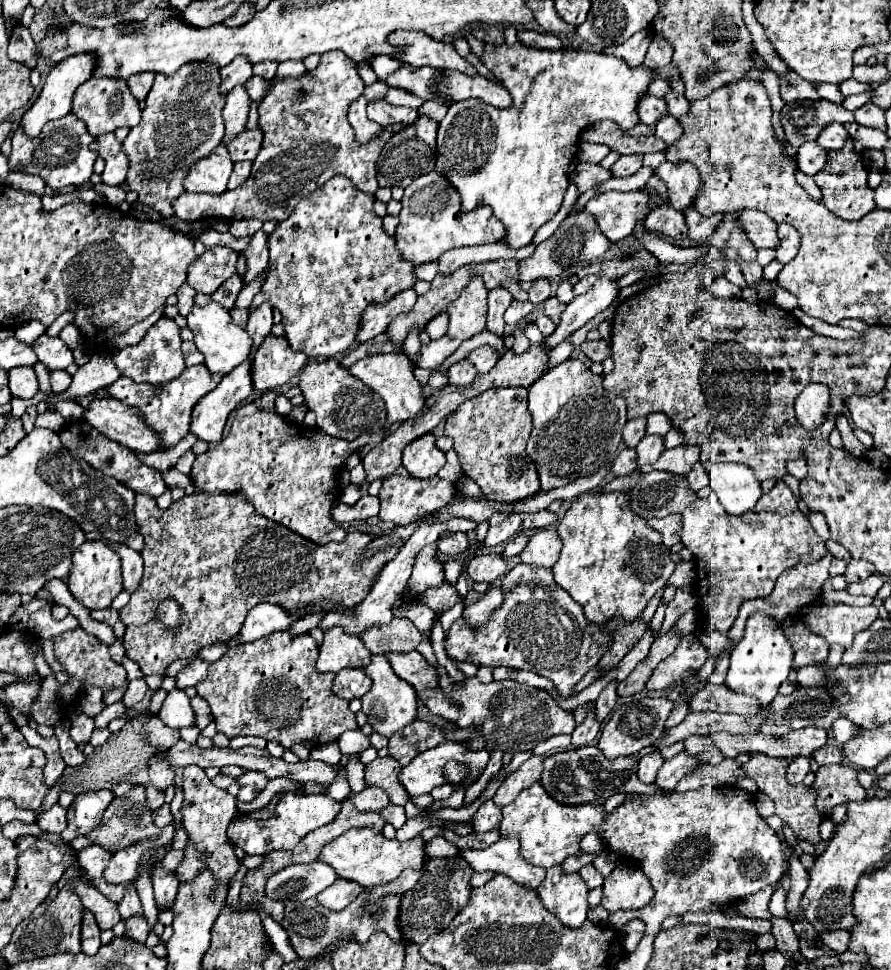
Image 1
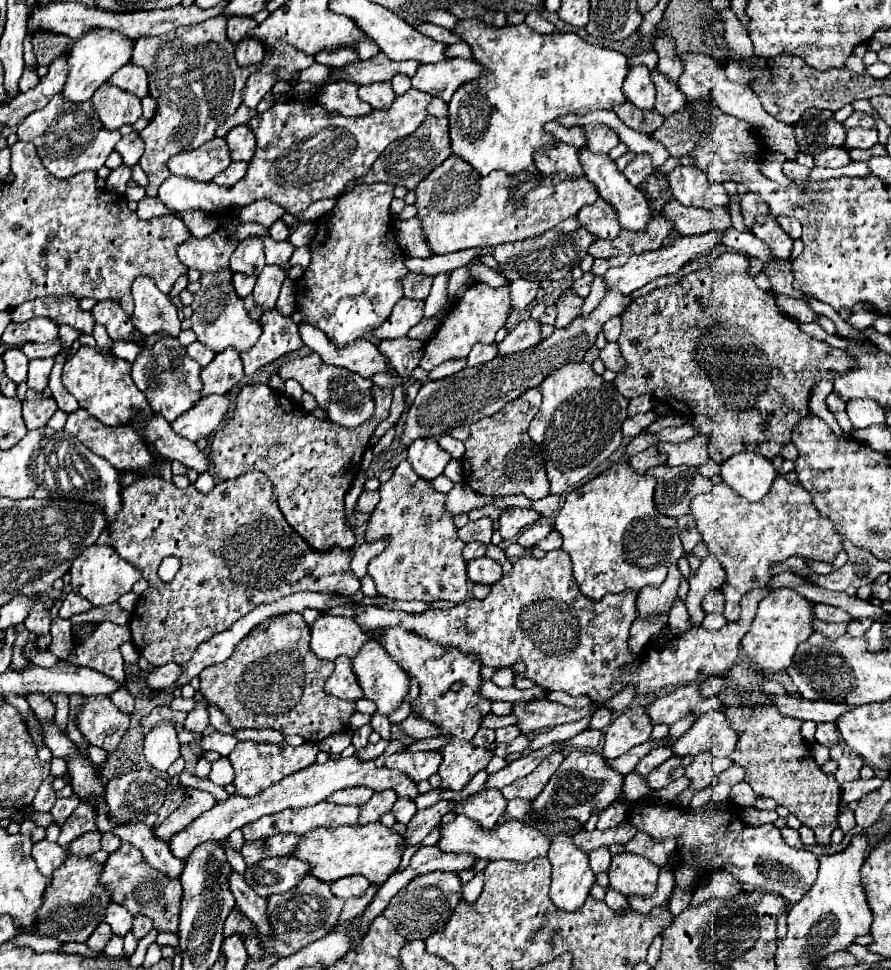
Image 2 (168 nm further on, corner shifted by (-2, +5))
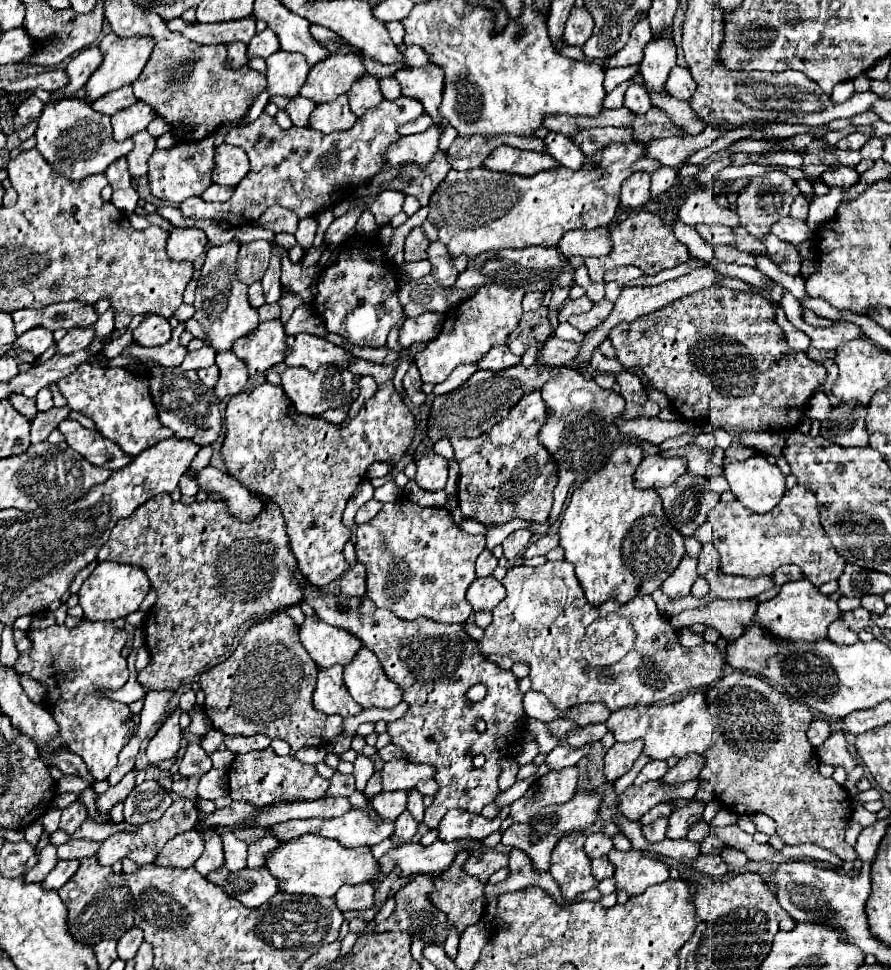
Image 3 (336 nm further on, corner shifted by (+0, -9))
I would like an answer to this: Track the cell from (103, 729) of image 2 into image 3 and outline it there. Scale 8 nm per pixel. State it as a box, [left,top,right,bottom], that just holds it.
[14,619,136,781]

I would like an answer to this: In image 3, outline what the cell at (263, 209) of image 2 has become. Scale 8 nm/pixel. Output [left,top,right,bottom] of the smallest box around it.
[258,205,298,233]

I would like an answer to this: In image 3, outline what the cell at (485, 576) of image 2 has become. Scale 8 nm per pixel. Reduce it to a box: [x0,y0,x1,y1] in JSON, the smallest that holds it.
[466,577,504,611]

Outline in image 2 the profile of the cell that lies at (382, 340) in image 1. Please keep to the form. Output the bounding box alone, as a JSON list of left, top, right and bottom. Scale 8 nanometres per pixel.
[378,335,424,377]

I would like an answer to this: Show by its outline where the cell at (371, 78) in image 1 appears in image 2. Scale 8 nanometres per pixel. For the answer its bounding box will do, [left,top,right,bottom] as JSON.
[314,49,360,67]

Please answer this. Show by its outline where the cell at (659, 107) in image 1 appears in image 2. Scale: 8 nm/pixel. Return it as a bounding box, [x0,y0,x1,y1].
[622,65,656,111]

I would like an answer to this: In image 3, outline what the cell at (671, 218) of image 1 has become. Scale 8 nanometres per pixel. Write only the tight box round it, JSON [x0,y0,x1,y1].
[696,225,736,245]

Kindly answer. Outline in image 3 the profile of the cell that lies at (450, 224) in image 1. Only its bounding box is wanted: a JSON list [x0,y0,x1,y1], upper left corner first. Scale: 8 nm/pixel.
[428,141,646,257]

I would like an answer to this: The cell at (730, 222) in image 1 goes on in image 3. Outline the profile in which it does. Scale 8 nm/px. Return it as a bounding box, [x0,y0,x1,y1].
[736,169,800,237]

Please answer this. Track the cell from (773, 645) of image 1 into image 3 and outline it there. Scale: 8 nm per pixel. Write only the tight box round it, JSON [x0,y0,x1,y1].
[756,579,840,641]

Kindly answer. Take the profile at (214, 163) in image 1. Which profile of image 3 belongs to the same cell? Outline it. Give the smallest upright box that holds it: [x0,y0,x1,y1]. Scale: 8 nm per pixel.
[148,135,214,203]

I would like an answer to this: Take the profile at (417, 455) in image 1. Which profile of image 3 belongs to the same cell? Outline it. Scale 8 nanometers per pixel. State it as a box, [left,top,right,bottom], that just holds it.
[416,453,448,491]

